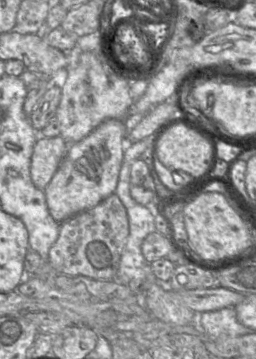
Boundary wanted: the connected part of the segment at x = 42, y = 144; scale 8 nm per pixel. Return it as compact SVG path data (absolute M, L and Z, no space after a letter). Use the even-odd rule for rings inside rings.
M61 136L38 137L31 156L30 175L33 184L44 191L63 160L69 143Z

